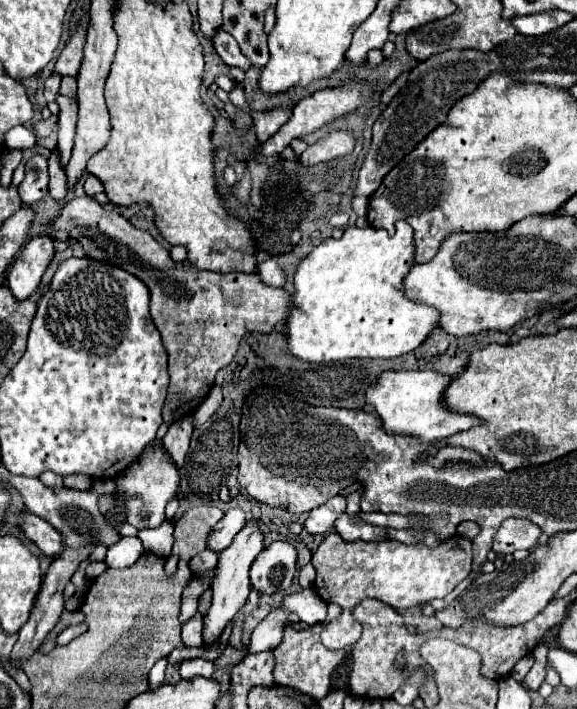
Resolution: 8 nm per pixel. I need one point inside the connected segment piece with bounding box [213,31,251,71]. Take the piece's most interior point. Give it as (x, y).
(226, 47)

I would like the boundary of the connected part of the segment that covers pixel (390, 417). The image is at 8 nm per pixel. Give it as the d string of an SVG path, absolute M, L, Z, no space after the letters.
M387 371L379 377L379 381L367 389L367 405L373 405L375 413L381 417L385 431L415 435L423 443L433 443L455 433L467 431L471 427L481 425L481 419L471 413L459 413L445 407L445 391L453 381L451 375L443 375L439 371Z

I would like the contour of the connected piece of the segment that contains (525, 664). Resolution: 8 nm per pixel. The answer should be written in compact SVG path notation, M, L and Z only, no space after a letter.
M527 655L525 659L521 659L521 661L515 665L515 669L513 669L511 675L513 675L517 681L523 681L525 675L527 675L527 671L531 669L531 665L533 665L533 655Z

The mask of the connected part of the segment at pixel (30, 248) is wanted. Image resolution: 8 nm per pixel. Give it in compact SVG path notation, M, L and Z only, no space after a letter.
M35 237L21 249L19 257L11 265L7 279L7 287L11 289L15 299L25 301L37 291L41 277L53 255L55 255L55 243L49 237Z

